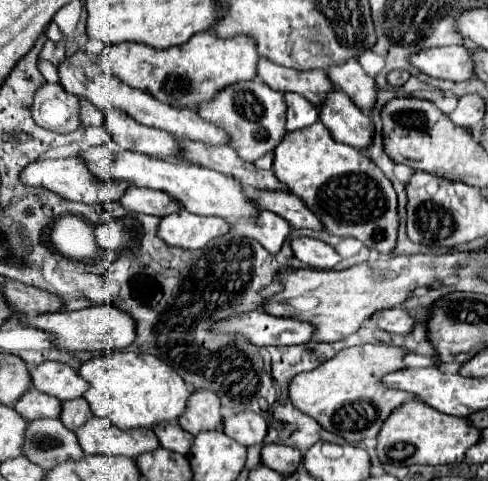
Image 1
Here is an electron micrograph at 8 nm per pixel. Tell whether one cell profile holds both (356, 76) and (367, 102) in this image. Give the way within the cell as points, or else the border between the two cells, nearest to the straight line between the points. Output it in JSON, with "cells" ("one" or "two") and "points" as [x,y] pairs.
{"cells":"one","points":[[364,89]]}

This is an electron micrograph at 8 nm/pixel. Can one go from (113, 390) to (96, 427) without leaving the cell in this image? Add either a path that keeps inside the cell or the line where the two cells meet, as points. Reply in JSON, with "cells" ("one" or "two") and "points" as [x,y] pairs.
{"cells":"two","points":[[94,416],[108,418],[115,426],[121,428],[122,431],[136,431],[141,428],[154,430]]}

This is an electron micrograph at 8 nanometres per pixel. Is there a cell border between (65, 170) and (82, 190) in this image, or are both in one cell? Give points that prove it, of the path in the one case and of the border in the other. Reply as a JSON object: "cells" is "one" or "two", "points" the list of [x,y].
{"cells":"one","points":[[73,180]]}

